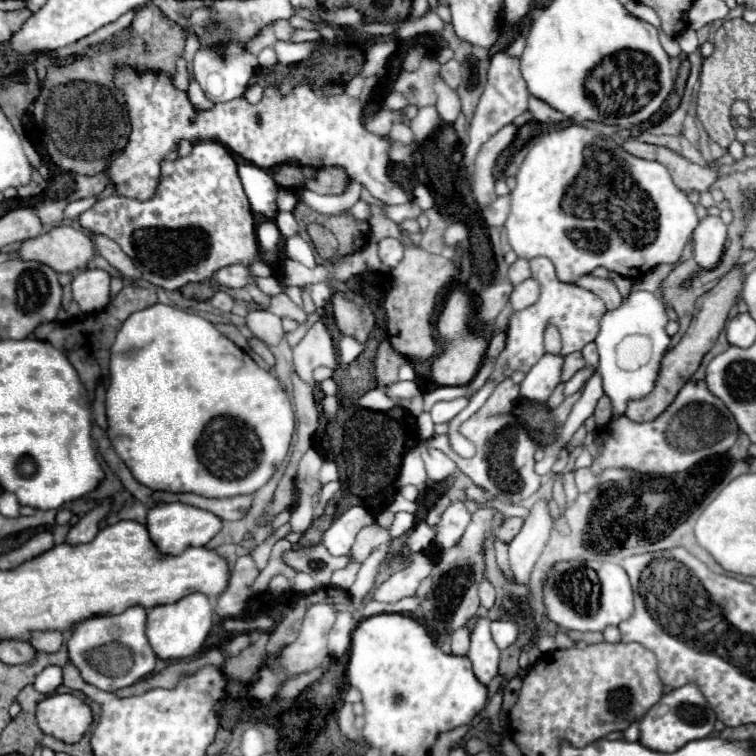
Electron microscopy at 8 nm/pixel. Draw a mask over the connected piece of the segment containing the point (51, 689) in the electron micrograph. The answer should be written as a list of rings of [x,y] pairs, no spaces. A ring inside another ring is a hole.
[[[48,666],[48,668],[44,668],[38,676],[36,676],[36,680],[34,680],[34,688],[40,692],[40,694],[44,694],[44,696],[50,696],[50,694],[54,694],[56,692],[56,688],[62,684],[62,670],[58,668],[58,666]]]

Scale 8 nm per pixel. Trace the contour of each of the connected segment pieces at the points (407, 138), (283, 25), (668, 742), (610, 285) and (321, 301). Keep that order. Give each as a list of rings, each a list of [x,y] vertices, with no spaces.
[[[396,122],[396,124],[392,126],[388,138],[394,140],[394,142],[400,142],[400,144],[410,144],[410,142],[414,142],[414,132],[412,132],[412,128],[410,128],[408,124]]]
[[[278,20],[272,24],[274,26],[274,32],[276,32],[276,38],[282,40],[282,42],[290,42],[290,38],[294,36],[296,28],[288,22],[288,20]]]
[[[686,684],[682,688],[664,694],[662,700],[644,714],[644,718],[640,720],[640,744],[658,752],[674,752],[690,740],[710,736],[714,724],[716,724],[716,714],[706,702],[704,694],[698,690],[696,684]]]
[[[586,274],[578,280],[578,286],[588,288],[590,292],[594,292],[596,296],[600,296],[606,304],[608,310],[614,310],[614,306],[622,304],[622,296],[616,288],[616,284],[612,280],[604,280],[604,278],[594,278],[592,274]]]
[[[326,282],[312,284],[310,290],[312,290],[312,300],[314,300],[316,306],[324,306],[332,298],[332,288]]]

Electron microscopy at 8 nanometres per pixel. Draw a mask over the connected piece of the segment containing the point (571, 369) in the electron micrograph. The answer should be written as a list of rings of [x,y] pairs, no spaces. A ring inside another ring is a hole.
[[[572,352],[572,354],[568,354],[566,358],[564,358],[564,370],[562,370],[562,382],[566,382],[566,380],[570,380],[580,368],[584,368],[586,366],[586,362],[584,362],[584,358],[582,358],[582,352]]]

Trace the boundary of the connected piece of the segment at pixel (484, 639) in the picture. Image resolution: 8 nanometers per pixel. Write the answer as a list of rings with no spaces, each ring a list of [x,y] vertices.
[[[478,618],[476,626],[472,628],[472,642],[470,642],[470,652],[468,658],[472,660],[474,674],[476,678],[488,686],[492,678],[498,674],[498,660],[500,660],[500,650],[492,640],[490,634],[490,620],[488,618]]]

